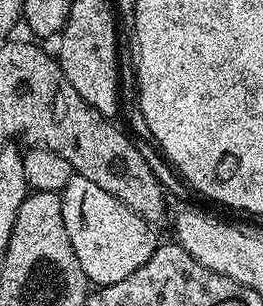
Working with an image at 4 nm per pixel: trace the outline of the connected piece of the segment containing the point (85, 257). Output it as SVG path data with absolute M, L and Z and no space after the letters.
M75 174L60 193L64 228L68 228L72 252L76 252L76 260L80 260L87 283L95 287L117 284L119 280L132 276L132 272L152 256L156 245L155 227L116 200L116 196L104 192L100 184L92 184L92 180Z

